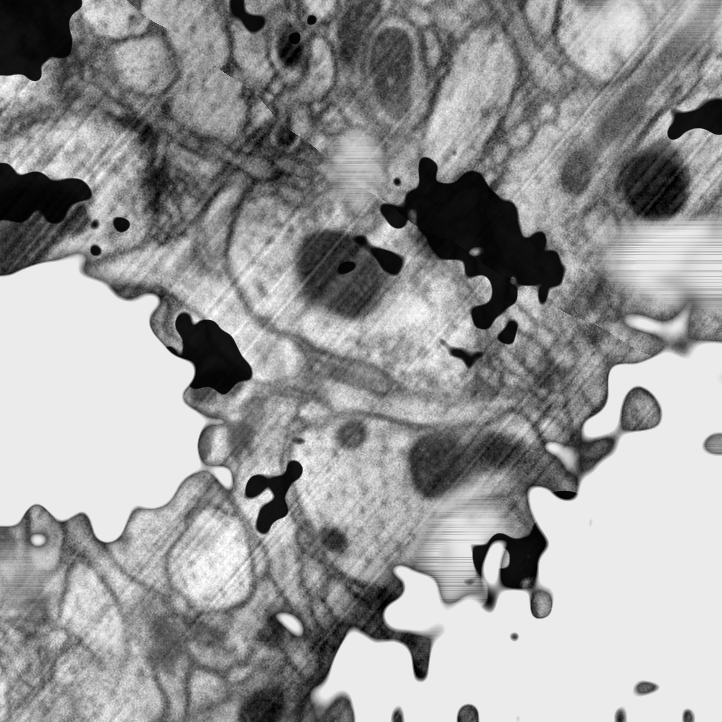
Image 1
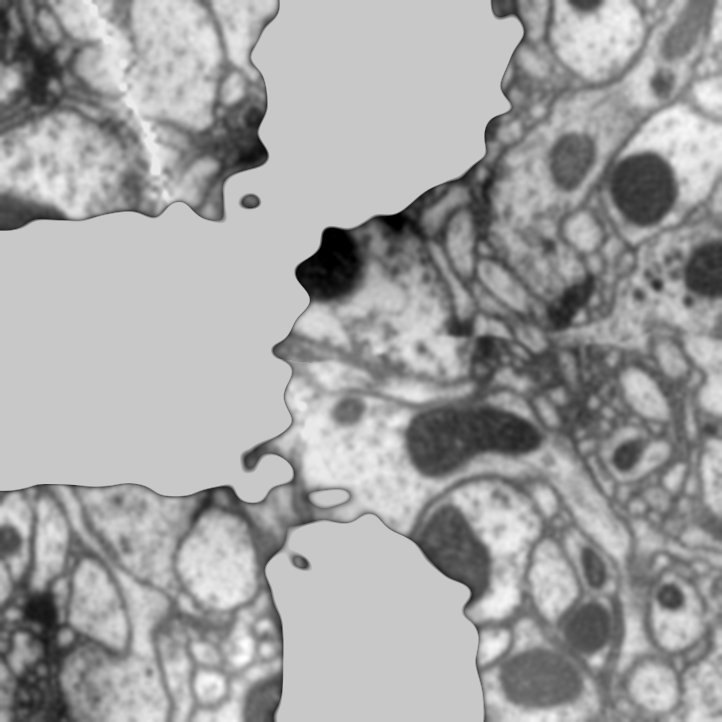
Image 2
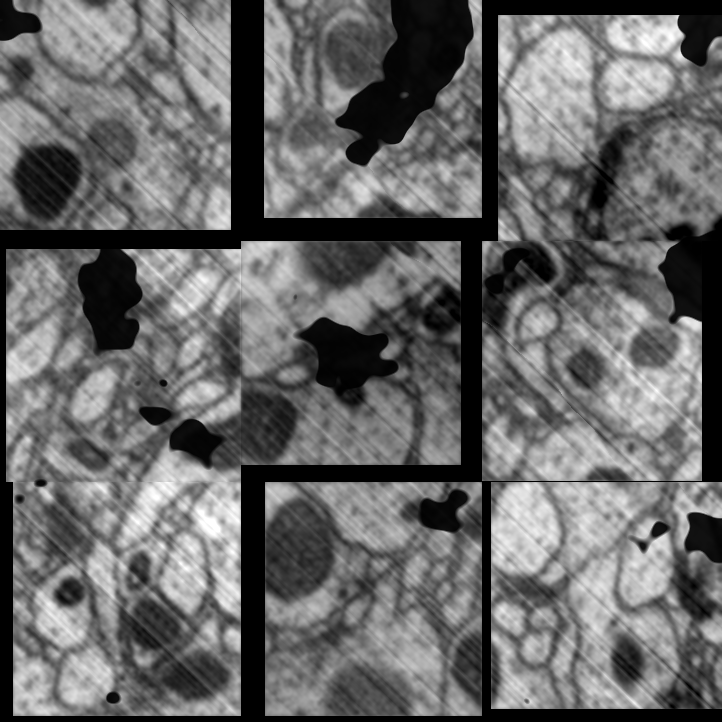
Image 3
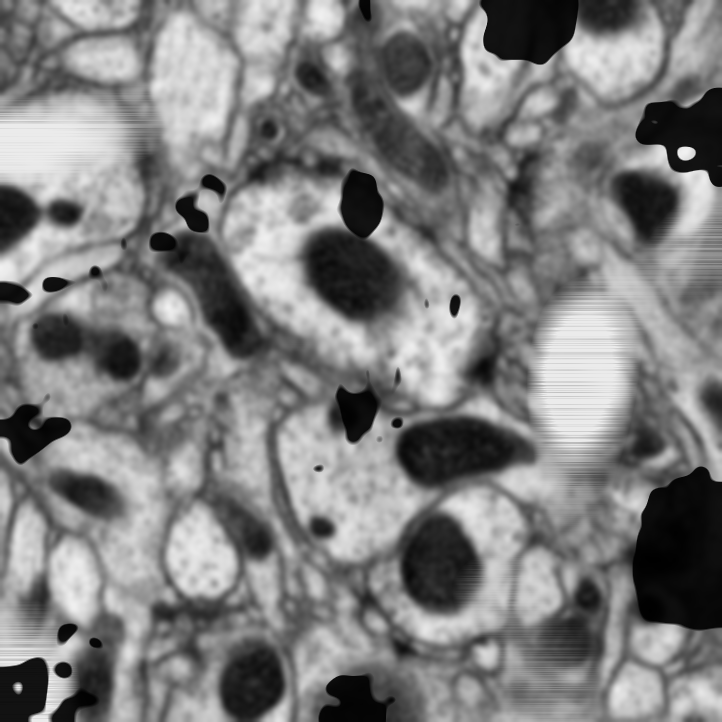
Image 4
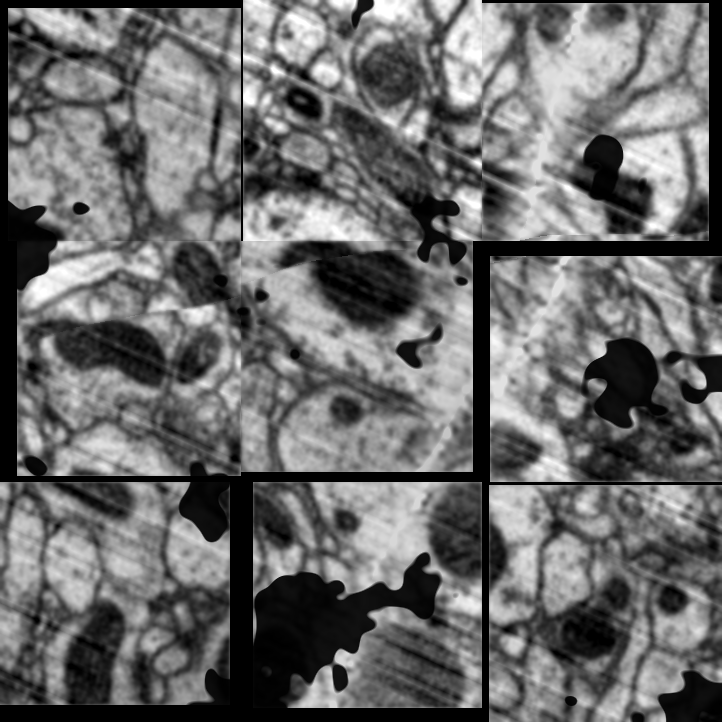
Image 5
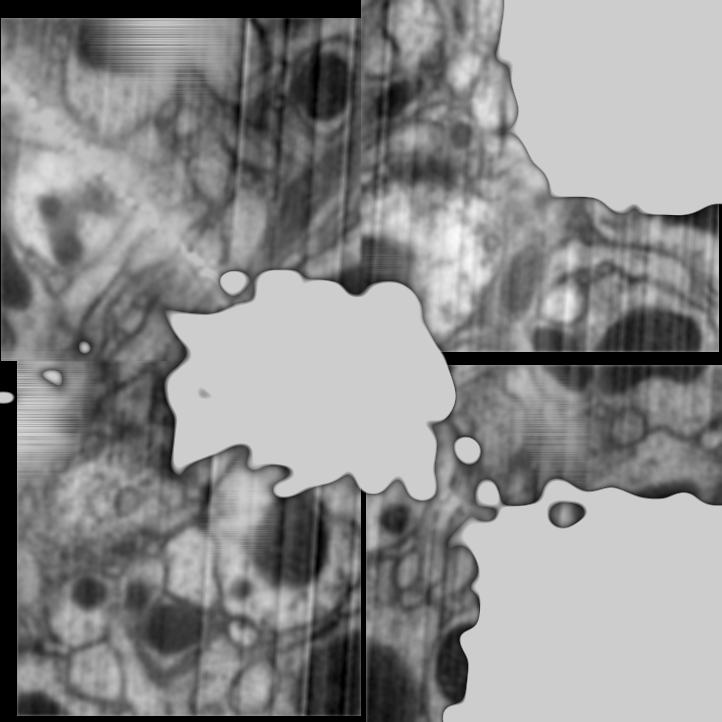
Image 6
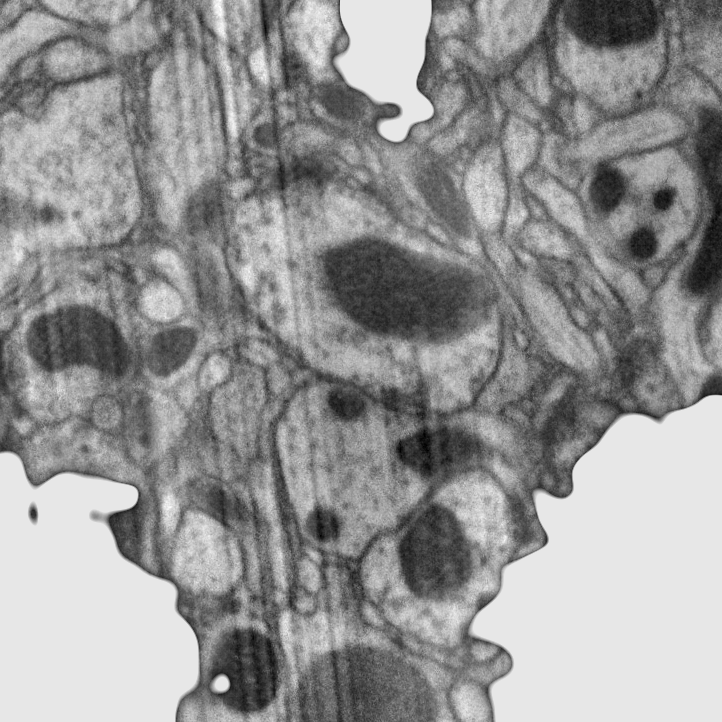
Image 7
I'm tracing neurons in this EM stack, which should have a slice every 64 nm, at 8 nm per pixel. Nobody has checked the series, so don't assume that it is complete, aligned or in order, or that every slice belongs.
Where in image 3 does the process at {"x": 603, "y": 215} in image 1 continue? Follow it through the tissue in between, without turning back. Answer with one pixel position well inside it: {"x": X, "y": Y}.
{"x": 108, "y": 224}

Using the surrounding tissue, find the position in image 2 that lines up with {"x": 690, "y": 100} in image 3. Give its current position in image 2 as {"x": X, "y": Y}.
{"x": 47, "y": 88}

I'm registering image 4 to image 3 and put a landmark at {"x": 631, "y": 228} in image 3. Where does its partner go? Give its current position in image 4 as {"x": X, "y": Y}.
{"x": 115, "y": 203}

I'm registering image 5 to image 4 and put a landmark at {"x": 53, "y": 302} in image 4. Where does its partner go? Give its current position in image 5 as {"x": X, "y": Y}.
{"x": 49, "y": 310}

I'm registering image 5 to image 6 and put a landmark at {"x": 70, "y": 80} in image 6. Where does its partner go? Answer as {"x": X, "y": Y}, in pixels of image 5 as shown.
{"x": 636, "y": 46}

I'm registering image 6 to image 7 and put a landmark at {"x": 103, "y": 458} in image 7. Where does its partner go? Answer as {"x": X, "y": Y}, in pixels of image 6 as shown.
{"x": 633, "y": 471}

